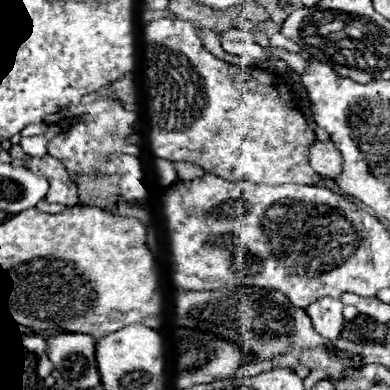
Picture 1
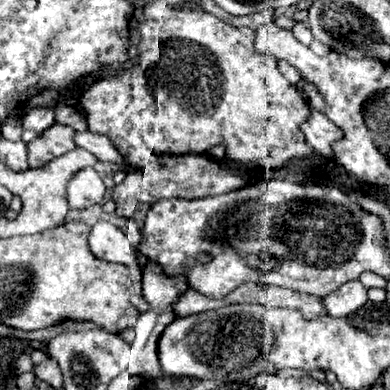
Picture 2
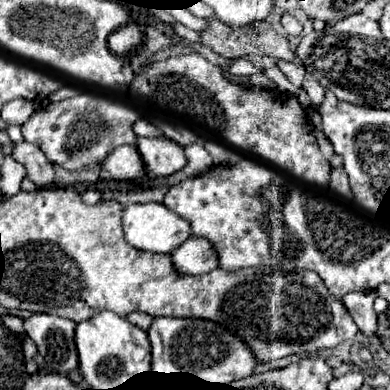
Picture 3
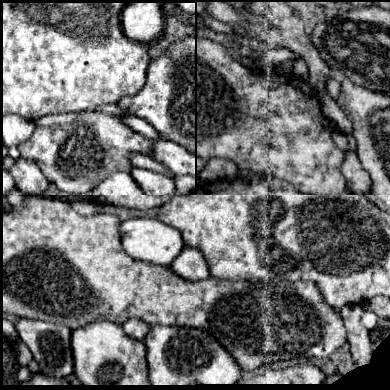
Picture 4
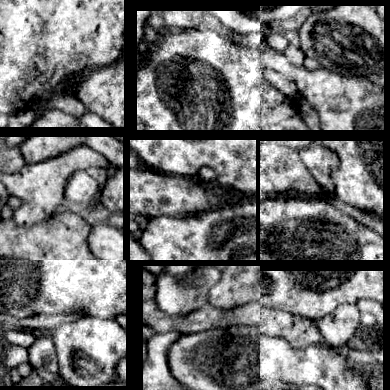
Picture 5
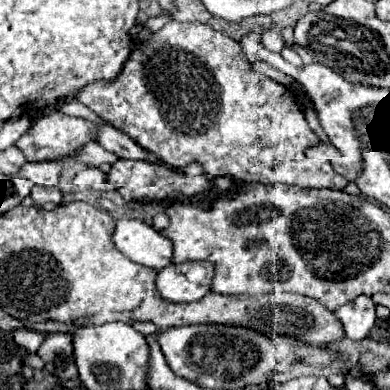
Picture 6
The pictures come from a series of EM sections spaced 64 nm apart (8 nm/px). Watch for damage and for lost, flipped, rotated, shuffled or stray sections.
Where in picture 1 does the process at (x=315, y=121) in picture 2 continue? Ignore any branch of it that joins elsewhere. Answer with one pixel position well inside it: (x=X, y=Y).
(x=324, y=158)

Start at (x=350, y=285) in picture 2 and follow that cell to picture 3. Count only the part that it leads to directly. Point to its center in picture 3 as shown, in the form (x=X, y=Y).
(x=362, y=304)

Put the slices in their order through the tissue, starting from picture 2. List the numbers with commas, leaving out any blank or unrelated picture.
2, 5, 6, 1, 3, 4

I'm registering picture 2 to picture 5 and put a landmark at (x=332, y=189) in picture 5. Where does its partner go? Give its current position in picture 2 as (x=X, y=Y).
(x=340, y=168)

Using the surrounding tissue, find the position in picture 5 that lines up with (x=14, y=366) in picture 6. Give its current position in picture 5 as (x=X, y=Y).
(x=1, y=363)

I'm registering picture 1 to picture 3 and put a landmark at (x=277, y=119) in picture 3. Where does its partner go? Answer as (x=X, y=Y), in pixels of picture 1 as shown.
(x=262, y=98)

